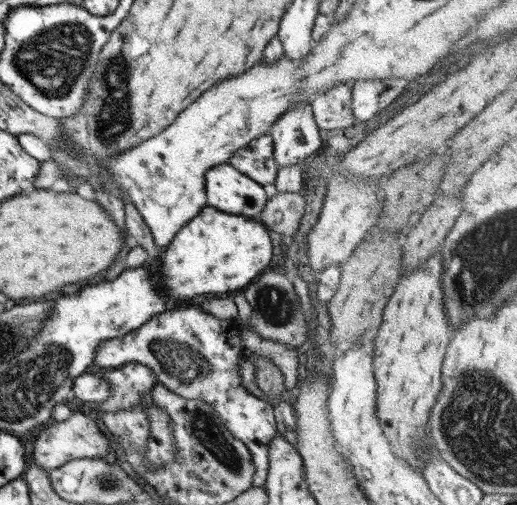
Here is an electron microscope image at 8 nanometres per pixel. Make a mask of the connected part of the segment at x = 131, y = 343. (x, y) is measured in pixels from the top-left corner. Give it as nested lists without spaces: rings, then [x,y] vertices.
[[[197,306],[154,314],[142,326],[127,332],[124,336],[111,338],[100,344],[95,352],[93,368],[108,370],[128,362],[139,362],[146,368],[150,368],[150,373],[156,377],[156,383],[170,392],[188,400],[201,400],[201,402],[209,404],[224,428],[248,449],[255,468],[251,486],[264,486],[269,465],[267,446],[278,429],[272,415],[273,406],[270,402],[254,397],[240,384],[238,360],[242,348],[238,329],[239,326],[234,320],[212,317],[212,315],[200,311]]]

